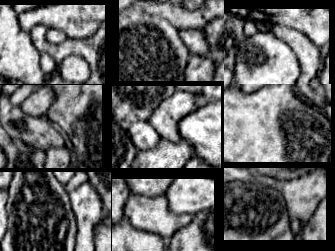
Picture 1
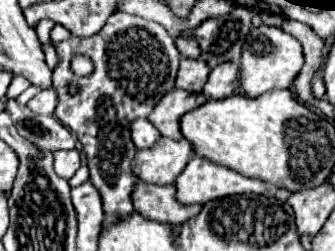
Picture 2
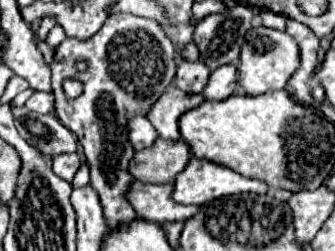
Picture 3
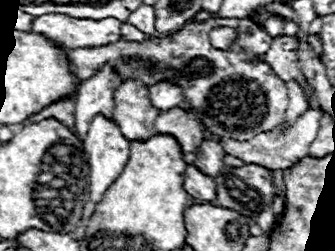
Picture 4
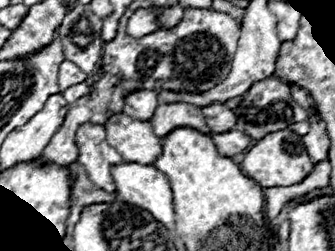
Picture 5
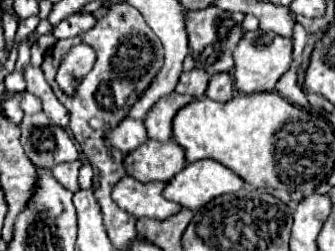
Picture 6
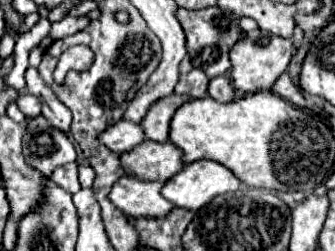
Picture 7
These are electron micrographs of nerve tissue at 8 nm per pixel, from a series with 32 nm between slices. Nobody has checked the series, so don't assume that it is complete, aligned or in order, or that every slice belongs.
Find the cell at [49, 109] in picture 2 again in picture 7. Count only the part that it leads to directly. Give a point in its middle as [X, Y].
[30, 106]

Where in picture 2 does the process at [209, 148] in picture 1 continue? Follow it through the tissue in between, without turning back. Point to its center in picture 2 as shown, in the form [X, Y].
[273, 138]

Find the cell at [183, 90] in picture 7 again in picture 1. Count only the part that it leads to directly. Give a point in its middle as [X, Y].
[200, 72]

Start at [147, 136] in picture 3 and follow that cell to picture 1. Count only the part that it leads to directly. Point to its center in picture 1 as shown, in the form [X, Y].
[145, 137]

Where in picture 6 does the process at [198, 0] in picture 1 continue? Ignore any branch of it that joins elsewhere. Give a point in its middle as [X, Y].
[158, 3]

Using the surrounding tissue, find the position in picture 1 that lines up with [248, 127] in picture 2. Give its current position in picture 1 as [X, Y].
[243, 121]

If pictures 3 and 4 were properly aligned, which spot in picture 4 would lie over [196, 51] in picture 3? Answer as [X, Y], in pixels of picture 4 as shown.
[236, 166]

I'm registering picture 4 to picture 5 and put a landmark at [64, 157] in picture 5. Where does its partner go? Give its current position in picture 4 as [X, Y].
[75, 70]

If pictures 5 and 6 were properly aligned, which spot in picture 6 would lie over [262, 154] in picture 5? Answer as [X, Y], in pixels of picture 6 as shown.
[249, 69]

